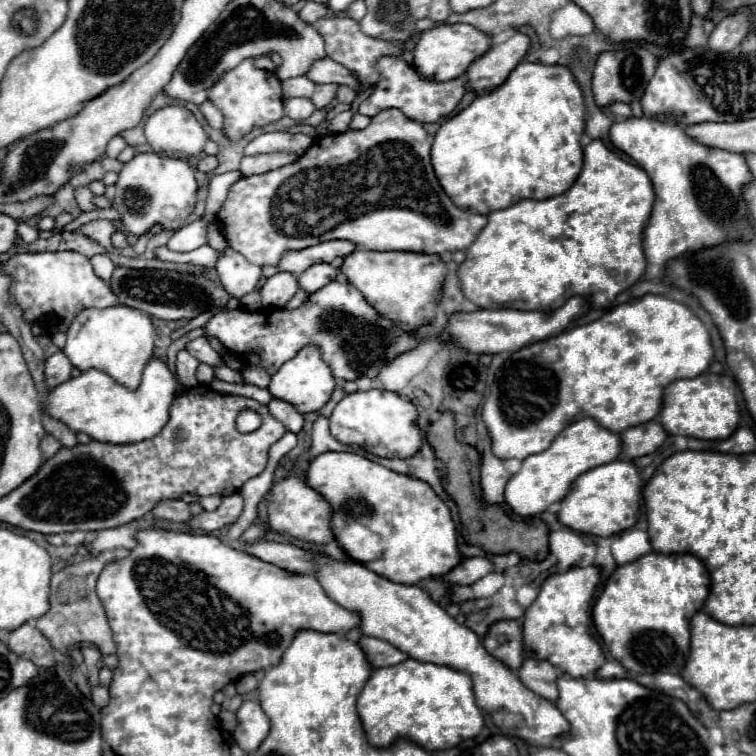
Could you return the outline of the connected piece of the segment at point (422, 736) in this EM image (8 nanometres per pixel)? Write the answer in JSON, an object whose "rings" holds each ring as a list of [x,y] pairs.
{"rings":[[[417,659],[373,669],[357,697],[357,713],[369,743],[381,749],[399,739],[407,739],[425,751],[449,749],[477,737],[483,729],[483,711],[475,705],[471,679],[451,667]]]}

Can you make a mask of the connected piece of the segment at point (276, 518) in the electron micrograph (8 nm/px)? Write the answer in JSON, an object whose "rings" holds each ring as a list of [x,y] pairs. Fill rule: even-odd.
{"rings":[[[291,473],[287,479],[277,483],[271,493],[273,493],[273,499],[269,503],[269,525],[273,527],[273,531],[289,533],[313,545],[321,545],[333,539],[331,529],[329,529],[329,519],[331,519],[329,503],[295,473]]]}

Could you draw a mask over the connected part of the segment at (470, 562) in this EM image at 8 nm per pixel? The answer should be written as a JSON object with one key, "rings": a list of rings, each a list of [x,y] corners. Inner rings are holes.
{"rings":[[[471,557],[471,559],[463,559],[457,567],[453,567],[441,579],[447,581],[447,583],[453,583],[453,585],[473,585],[475,581],[489,575],[491,571],[493,571],[493,565],[491,565],[489,559]]]}

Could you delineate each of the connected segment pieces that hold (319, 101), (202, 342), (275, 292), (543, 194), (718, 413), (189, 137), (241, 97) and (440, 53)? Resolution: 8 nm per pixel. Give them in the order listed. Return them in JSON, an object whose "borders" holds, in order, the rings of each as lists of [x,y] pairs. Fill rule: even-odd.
{"borders":[[[[315,85],[315,93],[311,97],[311,103],[315,105],[315,109],[325,109],[337,93],[337,85]]],[[[197,337],[197,339],[189,341],[185,349],[187,349],[187,351],[189,351],[197,361],[207,363],[207,365],[211,365],[211,367],[215,367],[215,365],[223,363],[221,355],[219,355],[211,345],[209,345],[209,341],[207,341],[205,337]]],[[[277,273],[269,277],[261,289],[263,307],[285,307],[297,289],[299,281],[293,273]]],[[[521,61],[501,87],[475,97],[467,109],[441,123],[431,149],[433,169],[443,191],[457,207],[465,207],[467,211],[487,215],[521,199],[549,199],[565,193],[581,171],[583,147],[579,139],[583,127],[585,101],[573,73],[563,65]]],[[[709,371],[693,379],[673,381],[665,389],[659,421],[669,435],[685,435],[711,441],[727,439],[737,429],[739,423],[735,383],[727,375],[715,375]]],[[[165,105],[149,115],[145,137],[155,153],[177,159],[199,155],[207,141],[197,117],[181,105]]],[[[245,59],[227,75],[223,75],[215,87],[209,91],[209,101],[213,101],[223,117],[225,125],[223,131],[231,139],[239,139],[249,133],[253,127],[265,127],[275,123],[283,117],[283,95],[281,95],[281,81],[271,71],[261,71],[253,65],[253,59]]],[[[465,23],[439,25],[421,33],[421,39],[415,47],[413,67],[417,67],[417,71],[421,71],[421,75],[425,75],[427,79],[451,81],[461,77],[469,69],[469,65],[477,61],[481,55],[485,55],[489,49],[491,49],[491,37],[473,25]]]]}

